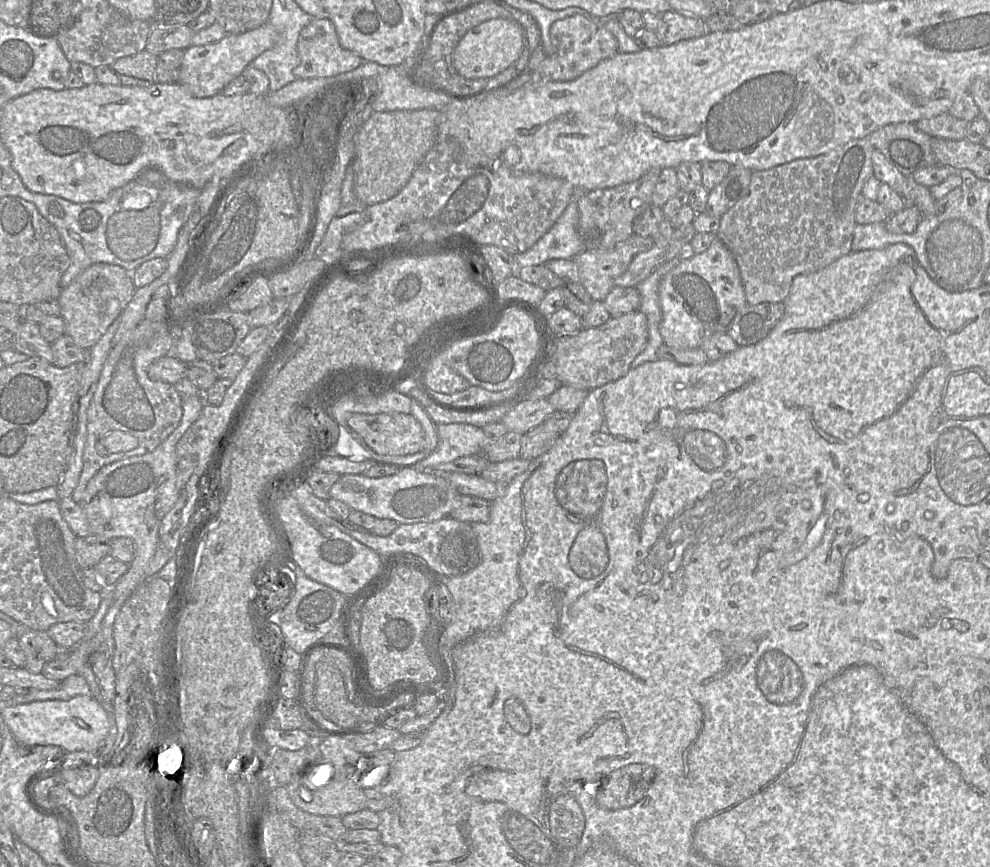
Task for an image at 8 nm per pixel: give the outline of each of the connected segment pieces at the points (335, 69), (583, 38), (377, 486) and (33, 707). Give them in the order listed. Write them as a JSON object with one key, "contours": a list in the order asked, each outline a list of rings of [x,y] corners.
{"contours":[[[[312,19],[300,32],[297,44],[300,64],[293,70],[296,79],[332,77],[349,72],[363,63],[356,53],[340,45],[336,28],[329,19]]],[[[576,14],[554,22],[550,28],[553,54],[547,56],[536,71],[531,71],[533,83],[574,80],[594,68],[602,60],[619,53],[617,39],[600,24],[598,19],[600,18],[588,19],[581,14]]],[[[416,468],[402,469],[394,475],[380,478],[361,474],[341,475],[329,491],[330,498],[347,504],[353,510],[380,519],[391,519],[399,524],[433,522],[449,516],[458,506],[458,495],[461,494],[444,478]]],[[[78,695],[68,701],[44,700],[35,701],[28,704],[7,706],[2,711],[5,724],[10,729],[15,740],[24,746],[59,746],[66,752],[94,751],[106,739],[110,722],[105,709],[92,696]]]]}

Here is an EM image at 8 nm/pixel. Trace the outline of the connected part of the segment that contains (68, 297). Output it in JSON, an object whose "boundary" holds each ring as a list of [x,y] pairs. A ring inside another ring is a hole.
{"boundary":[[[96,263],[89,266],[70,285],[62,288],[57,299],[60,317],[65,324],[65,334],[70,336],[78,347],[90,350],[122,314],[135,290],[132,272],[114,264]]]}

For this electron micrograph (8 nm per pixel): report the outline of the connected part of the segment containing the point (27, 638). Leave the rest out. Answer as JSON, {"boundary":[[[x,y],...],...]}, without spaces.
{"boundary":[[[22,627],[21,634],[16,637],[26,656],[24,668],[33,674],[41,673],[44,665],[60,654],[61,648],[50,638],[47,631]]]}

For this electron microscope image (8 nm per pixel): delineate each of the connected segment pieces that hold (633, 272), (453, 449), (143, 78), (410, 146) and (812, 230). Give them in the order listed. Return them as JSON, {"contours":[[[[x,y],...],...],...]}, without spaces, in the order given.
{"contours":[[[[693,224],[675,229],[665,246],[653,246],[637,254],[628,269],[614,280],[617,287],[636,287],[662,264],[679,256],[681,248],[697,234]]],[[[431,421],[434,426],[437,426],[438,444],[426,458],[417,462],[417,468],[433,467],[434,465],[451,462],[463,456],[471,456],[481,453],[483,448],[483,431],[482,428],[471,424],[440,424]]],[[[143,50],[135,55],[117,59],[111,68],[119,75],[121,84],[124,86],[149,86],[155,82],[157,62],[157,55]]],[[[436,109],[372,113],[355,134],[353,173],[357,199],[373,205],[398,194],[432,149],[438,135],[439,111]]],[[[864,137],[816,157],[795,159],[767,170],[753,171],[748,196],[722,215],[717,233],[738,264],[748,304],[783,302],[796,276],[819,271],[851,252],[857,225],[857,200],[864,183],[873,176],[874,150],[869,138]]]]}

